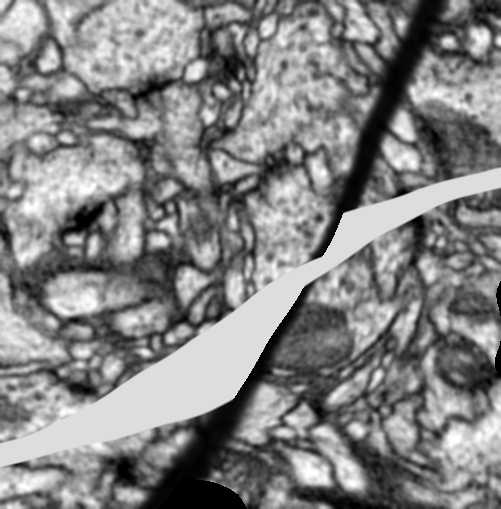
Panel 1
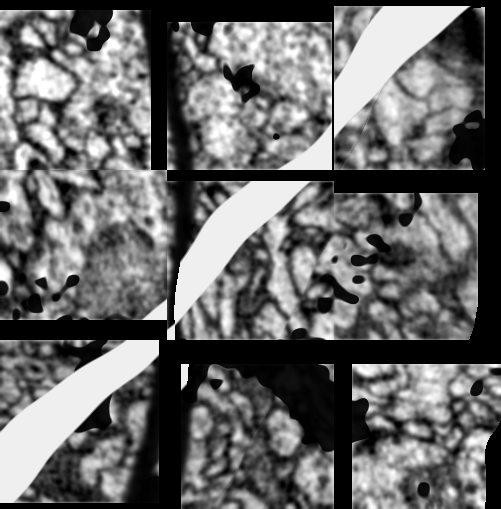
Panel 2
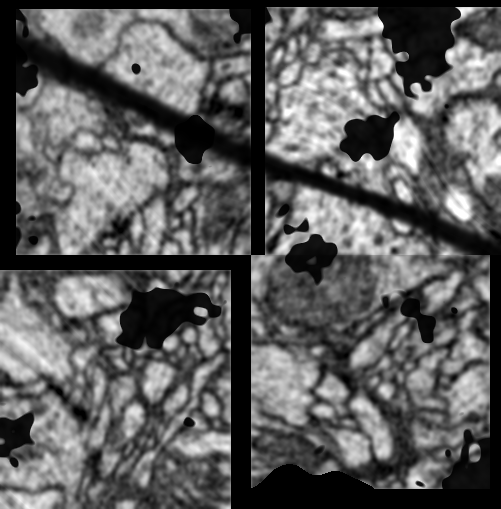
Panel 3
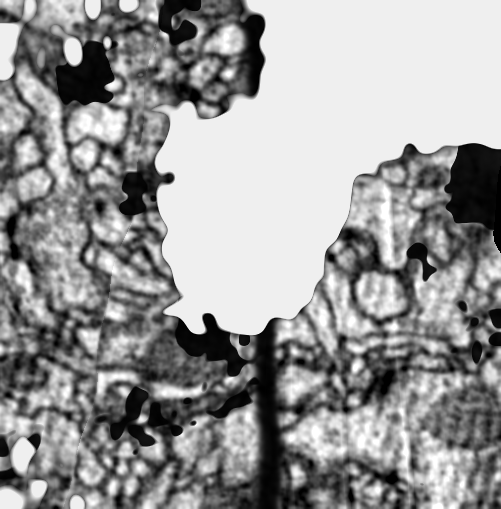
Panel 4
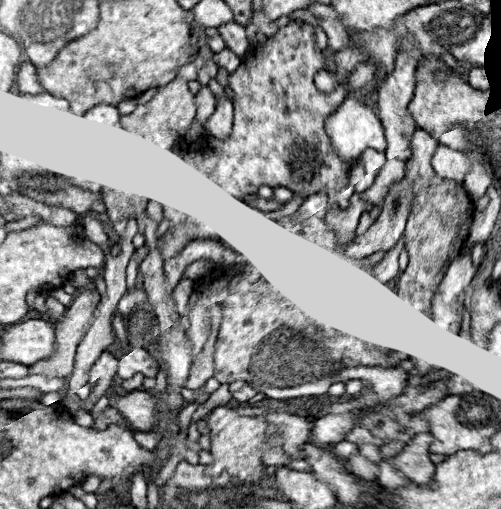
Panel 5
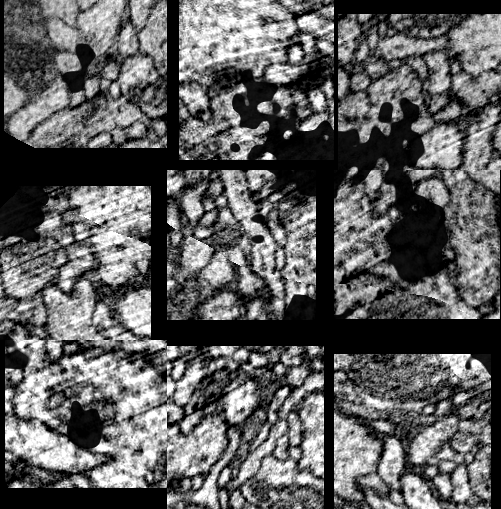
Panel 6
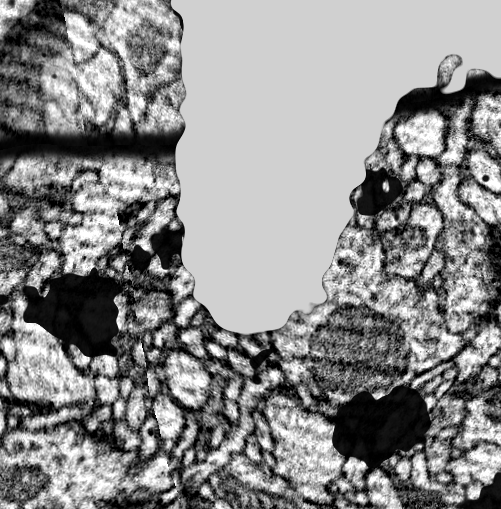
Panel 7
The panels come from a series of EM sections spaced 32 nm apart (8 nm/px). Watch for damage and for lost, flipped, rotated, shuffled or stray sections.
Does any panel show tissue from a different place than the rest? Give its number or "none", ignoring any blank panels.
none

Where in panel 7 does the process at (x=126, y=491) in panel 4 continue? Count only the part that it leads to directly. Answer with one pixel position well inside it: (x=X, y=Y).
(x=404, y=468)

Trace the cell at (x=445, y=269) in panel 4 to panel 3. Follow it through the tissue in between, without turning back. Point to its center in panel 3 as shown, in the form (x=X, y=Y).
(x=23, y=341)

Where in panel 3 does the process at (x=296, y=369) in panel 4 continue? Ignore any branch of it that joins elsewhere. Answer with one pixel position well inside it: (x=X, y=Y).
(x=159, y=377)

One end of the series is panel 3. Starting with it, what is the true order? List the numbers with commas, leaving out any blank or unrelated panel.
3, 1, 7, 6, 2, 5, 4

